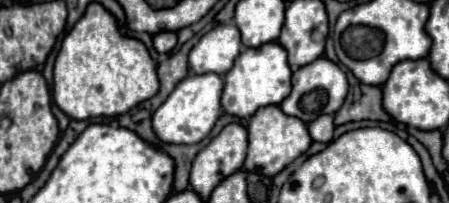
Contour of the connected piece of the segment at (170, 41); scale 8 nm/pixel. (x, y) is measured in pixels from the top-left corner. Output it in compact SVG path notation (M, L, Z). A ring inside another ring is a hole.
M158 33L154 35L154 49L158 53L170 53L176 47L176 33Z

